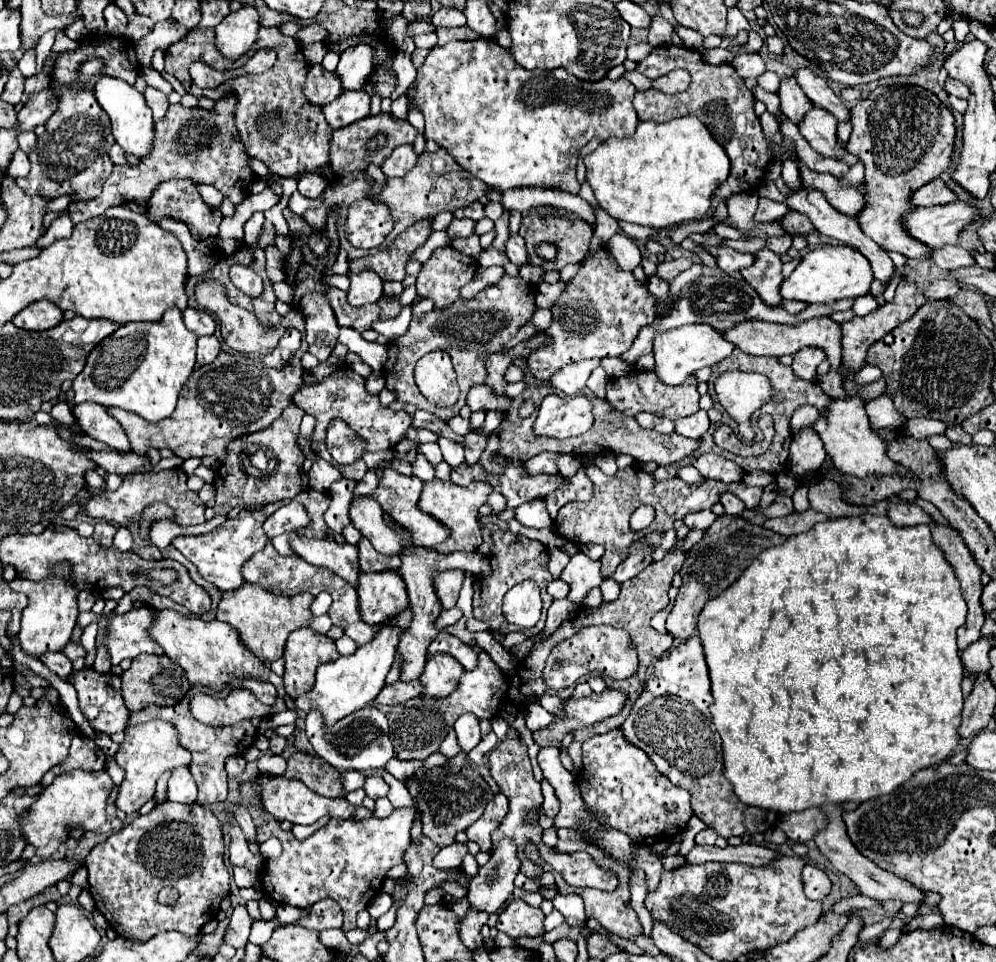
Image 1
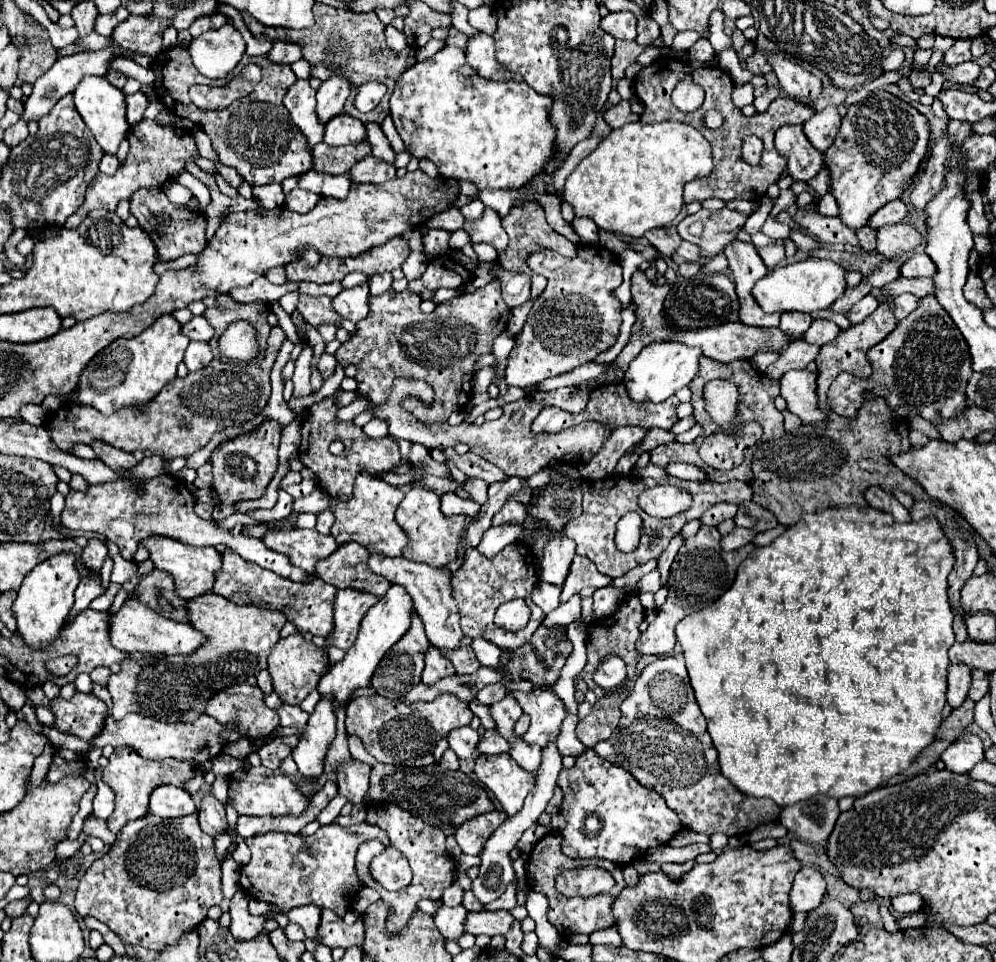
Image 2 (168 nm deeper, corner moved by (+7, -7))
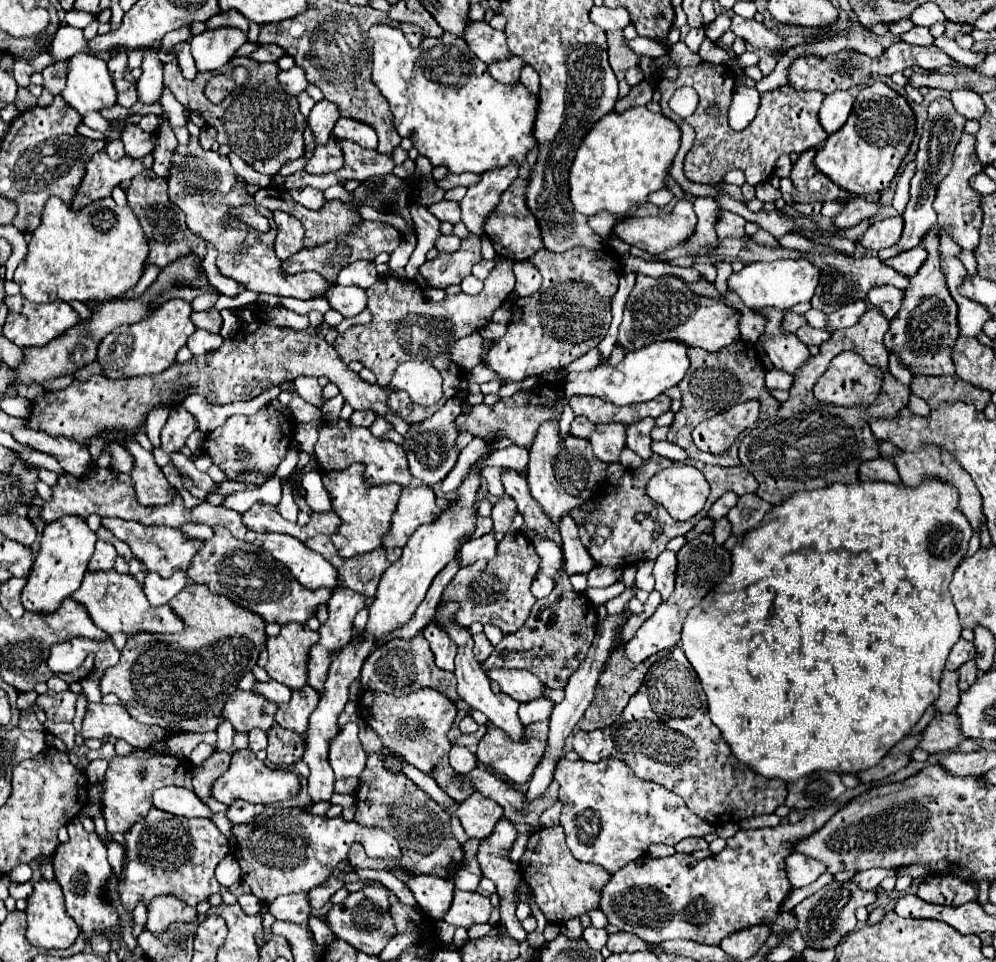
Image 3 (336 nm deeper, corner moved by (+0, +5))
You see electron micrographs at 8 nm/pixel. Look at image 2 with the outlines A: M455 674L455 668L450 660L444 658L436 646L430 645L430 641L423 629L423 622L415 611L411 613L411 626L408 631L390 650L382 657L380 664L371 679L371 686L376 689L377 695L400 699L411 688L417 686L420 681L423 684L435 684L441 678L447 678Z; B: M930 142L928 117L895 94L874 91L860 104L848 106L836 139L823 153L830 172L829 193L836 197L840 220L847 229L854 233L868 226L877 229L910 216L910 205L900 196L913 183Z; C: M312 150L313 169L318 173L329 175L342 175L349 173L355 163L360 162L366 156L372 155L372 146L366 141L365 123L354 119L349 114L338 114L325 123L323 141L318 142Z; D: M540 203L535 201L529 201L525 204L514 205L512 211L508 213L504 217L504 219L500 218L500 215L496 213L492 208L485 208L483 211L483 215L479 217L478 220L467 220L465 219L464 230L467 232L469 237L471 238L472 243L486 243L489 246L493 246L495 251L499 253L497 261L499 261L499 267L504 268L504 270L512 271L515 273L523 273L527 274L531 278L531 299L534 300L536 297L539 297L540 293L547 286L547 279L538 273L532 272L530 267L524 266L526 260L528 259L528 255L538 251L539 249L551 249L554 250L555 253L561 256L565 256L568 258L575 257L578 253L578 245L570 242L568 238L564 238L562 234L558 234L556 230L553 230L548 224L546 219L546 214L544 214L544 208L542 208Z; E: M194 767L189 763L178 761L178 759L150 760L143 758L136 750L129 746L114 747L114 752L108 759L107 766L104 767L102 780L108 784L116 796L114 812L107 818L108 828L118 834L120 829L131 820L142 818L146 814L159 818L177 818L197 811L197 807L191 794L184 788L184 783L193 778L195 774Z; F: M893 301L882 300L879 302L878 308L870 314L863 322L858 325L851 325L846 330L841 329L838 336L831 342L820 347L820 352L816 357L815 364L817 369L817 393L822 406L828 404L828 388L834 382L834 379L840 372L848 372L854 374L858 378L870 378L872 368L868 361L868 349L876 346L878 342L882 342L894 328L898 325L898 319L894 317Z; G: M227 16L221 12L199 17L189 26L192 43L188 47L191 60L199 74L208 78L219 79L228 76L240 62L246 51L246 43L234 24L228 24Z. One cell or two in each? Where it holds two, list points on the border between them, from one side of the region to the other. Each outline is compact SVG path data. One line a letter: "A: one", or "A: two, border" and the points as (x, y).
A: two, border (431, 645), (424, 654), (421, 680)
B: two, border (899, 198), (882, 206), (871, 217), (869, 225)
C: two, border (323, 141), (329, 145), (365, 141)
D: two, border (502, 219), (501, 226), (507, 233), (508, 242), (506, 247), (499, 253)
E: two, border (183, 786), (173, 784), (158, 785), (149, 795), (147, 813)
F: one
G: two, border (227, 23), (205, 31), (192, 39)

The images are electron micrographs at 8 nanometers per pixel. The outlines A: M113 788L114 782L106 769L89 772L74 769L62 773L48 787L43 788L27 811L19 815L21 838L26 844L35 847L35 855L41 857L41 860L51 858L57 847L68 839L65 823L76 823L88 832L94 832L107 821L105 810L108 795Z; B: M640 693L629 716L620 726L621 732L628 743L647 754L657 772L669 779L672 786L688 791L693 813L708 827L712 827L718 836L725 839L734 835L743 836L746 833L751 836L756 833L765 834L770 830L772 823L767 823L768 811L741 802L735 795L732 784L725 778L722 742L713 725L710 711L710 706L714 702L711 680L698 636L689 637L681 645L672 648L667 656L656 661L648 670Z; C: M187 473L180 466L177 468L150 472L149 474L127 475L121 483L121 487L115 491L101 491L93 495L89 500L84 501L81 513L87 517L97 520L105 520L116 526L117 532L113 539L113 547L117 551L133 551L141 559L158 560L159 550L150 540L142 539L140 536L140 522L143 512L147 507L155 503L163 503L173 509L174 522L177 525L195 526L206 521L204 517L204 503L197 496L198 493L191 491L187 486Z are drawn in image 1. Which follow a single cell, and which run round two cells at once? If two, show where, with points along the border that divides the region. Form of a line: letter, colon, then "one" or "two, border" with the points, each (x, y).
A: one
B: one
C: two, border (116, 526), (124, 526), (130, 532), (132, 536), (131, 549)

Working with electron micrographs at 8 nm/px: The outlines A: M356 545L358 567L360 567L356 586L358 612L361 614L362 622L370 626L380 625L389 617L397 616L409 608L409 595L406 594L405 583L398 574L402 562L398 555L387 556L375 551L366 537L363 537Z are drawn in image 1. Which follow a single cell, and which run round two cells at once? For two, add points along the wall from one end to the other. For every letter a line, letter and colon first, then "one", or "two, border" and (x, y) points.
A: two, border (397, 572), (383, 570), (380, 572), (360, 573)

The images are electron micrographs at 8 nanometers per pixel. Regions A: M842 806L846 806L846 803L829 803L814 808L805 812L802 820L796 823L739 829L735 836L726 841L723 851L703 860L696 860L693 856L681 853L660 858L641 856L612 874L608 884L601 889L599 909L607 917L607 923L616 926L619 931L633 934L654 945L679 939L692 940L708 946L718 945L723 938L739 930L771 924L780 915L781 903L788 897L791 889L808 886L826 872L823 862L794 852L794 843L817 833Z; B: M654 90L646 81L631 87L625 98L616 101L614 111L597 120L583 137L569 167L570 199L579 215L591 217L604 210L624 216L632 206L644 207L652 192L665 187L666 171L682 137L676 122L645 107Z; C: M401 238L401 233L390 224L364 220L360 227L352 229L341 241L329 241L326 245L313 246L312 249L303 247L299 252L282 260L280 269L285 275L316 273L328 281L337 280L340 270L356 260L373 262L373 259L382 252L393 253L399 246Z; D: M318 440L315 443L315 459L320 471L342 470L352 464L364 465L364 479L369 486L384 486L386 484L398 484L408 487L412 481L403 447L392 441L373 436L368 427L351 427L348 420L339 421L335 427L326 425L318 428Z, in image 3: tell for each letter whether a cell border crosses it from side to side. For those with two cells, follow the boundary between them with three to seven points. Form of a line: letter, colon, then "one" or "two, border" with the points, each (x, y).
A: two, border (793, 852), (784, 858), (784, 871), (792, 888)
B: two, border (644, 106), (634, 105), (627, 107), (622, 112), (614, 111)
C: one
D: one

